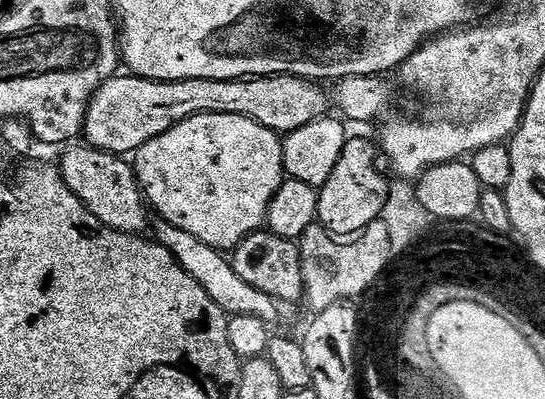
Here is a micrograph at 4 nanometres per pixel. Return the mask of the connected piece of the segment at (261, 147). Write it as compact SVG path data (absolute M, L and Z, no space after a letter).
M201 114L181 122L177 126L173 126L165 134L145 142L145 146L141 146L138 152L134 153L133 167L135 176L139 179L139 186L143 189L146 203L150 205L158 219L177 226L177 230L185 230L185 234L193 234L193 238L201 238L201 242L205 242L205 246L213 246L217 251L224 254L230 253L235 249L246 236L251 236L264 227L269 206L285 179L283 171L283 141L280 133L261 126L256 120L251 120L247 116L238 116L237 114Z

